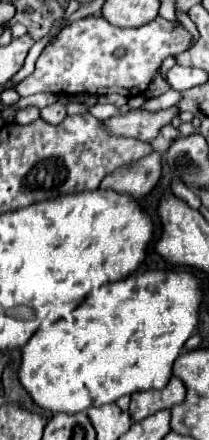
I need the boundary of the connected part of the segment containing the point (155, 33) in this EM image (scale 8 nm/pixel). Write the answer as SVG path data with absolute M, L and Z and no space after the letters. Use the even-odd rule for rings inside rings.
M86 16L80 20L70 22L66 28L62 28L56 36L56 40L52 44L48 44L40 58L36 60L36 70L24 78L16 90L20 96L30 96L36 92L52 92L52 94L94 94L94 96L102 96L102 94L122 94L126 98L144 94L148 84L152 82L158 66L162 64L164 58L168 56L176 56L184 50L190 48L190 34L186 32L186 28L182 24L172 24L168 20L164 20L162 16L156 16L152 22L140 26L140 28L118 28L108 24L102 16ZM124 46L126 54L124 58L114 58L114 50Z

